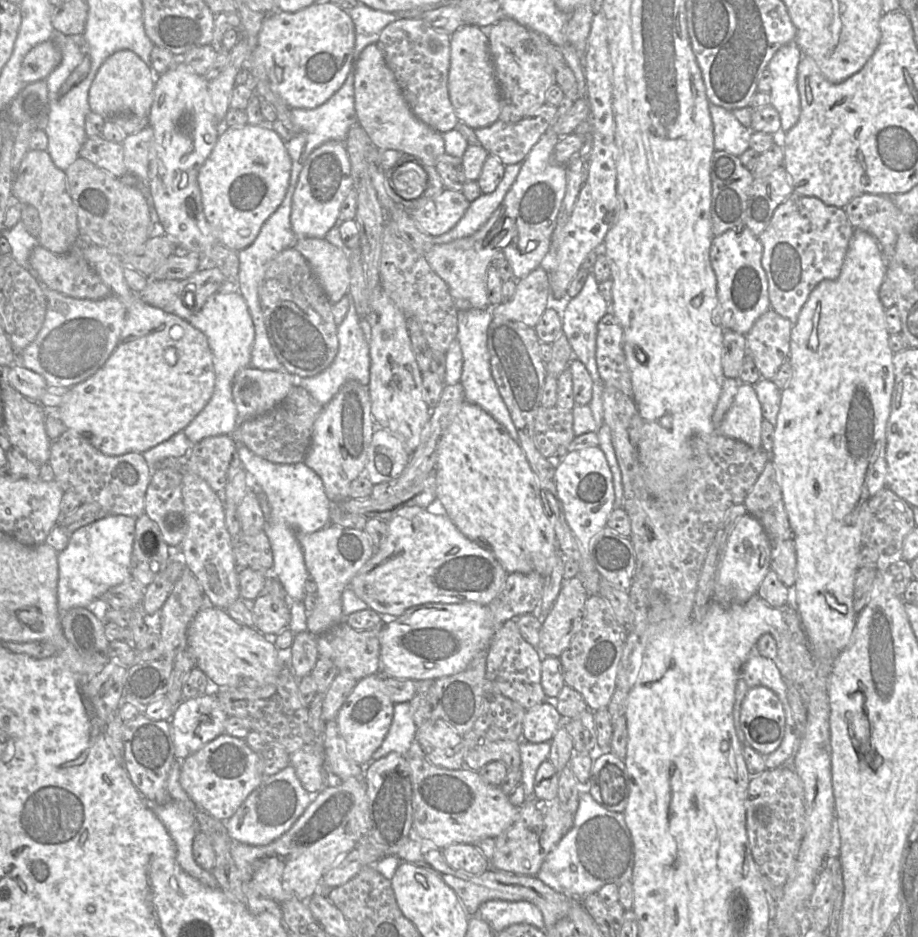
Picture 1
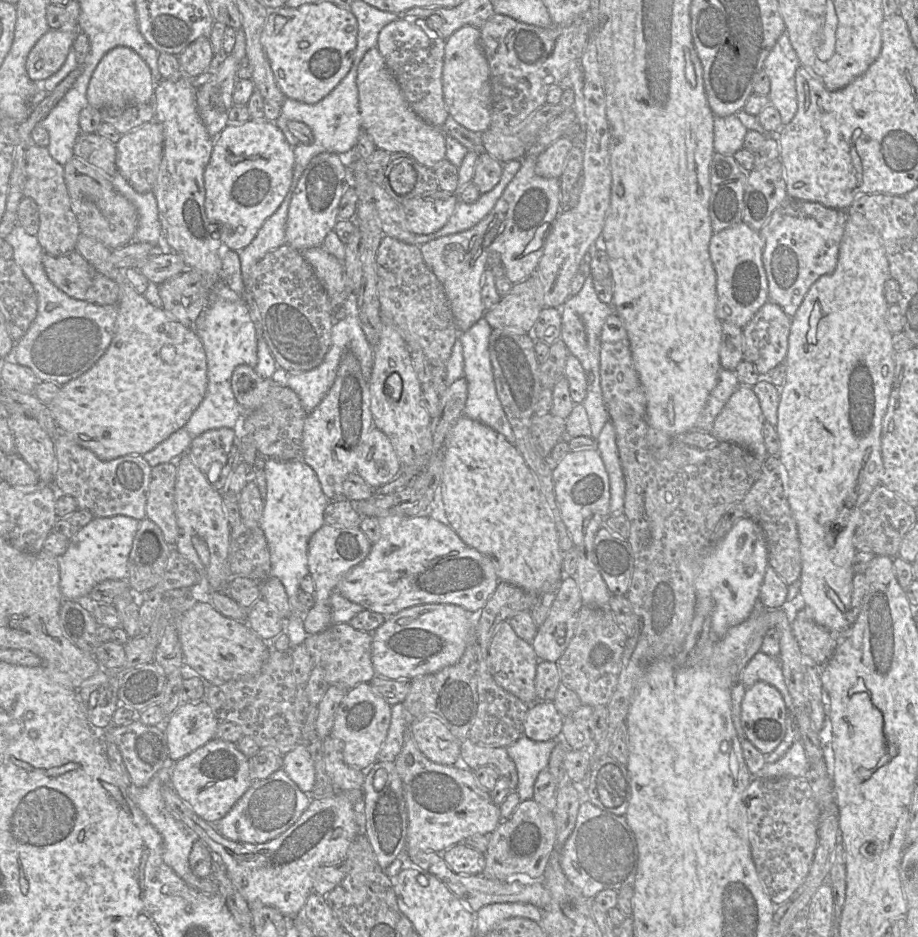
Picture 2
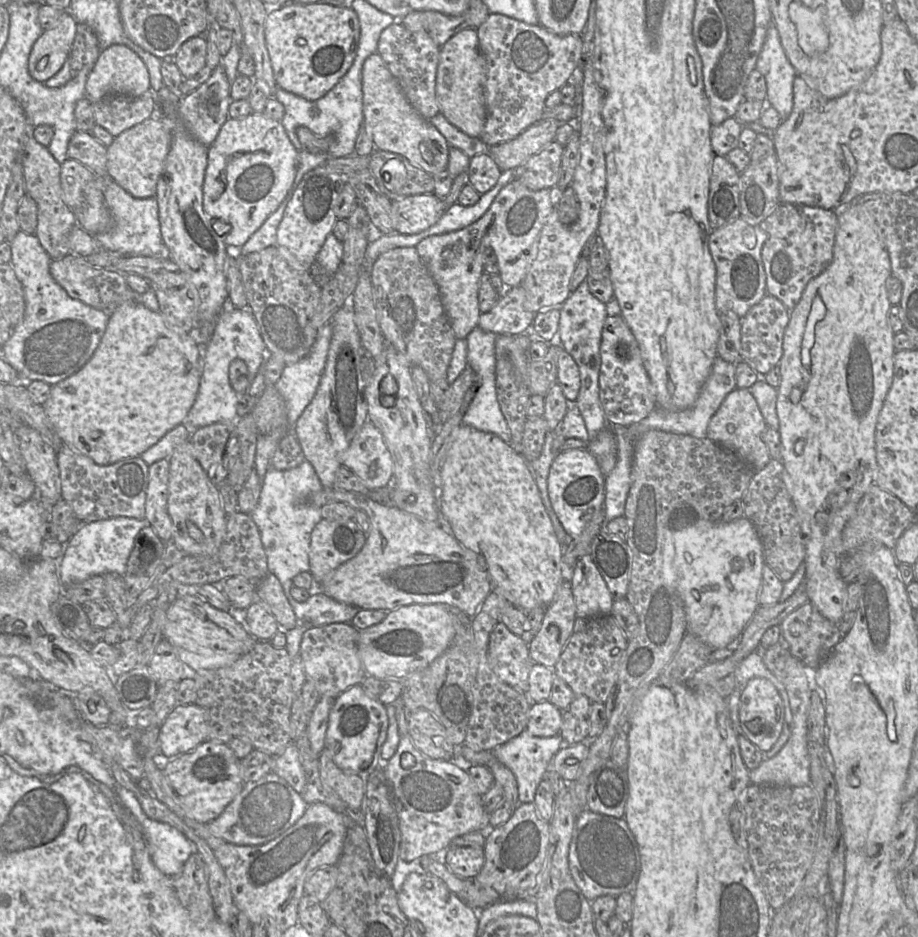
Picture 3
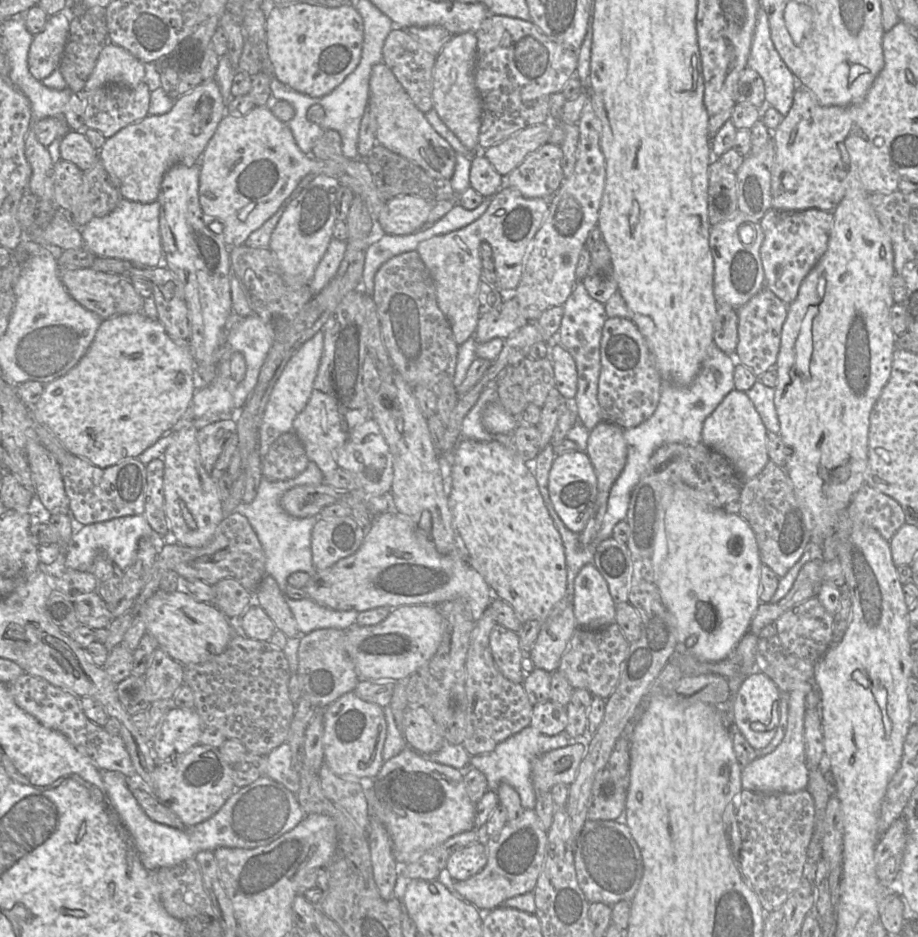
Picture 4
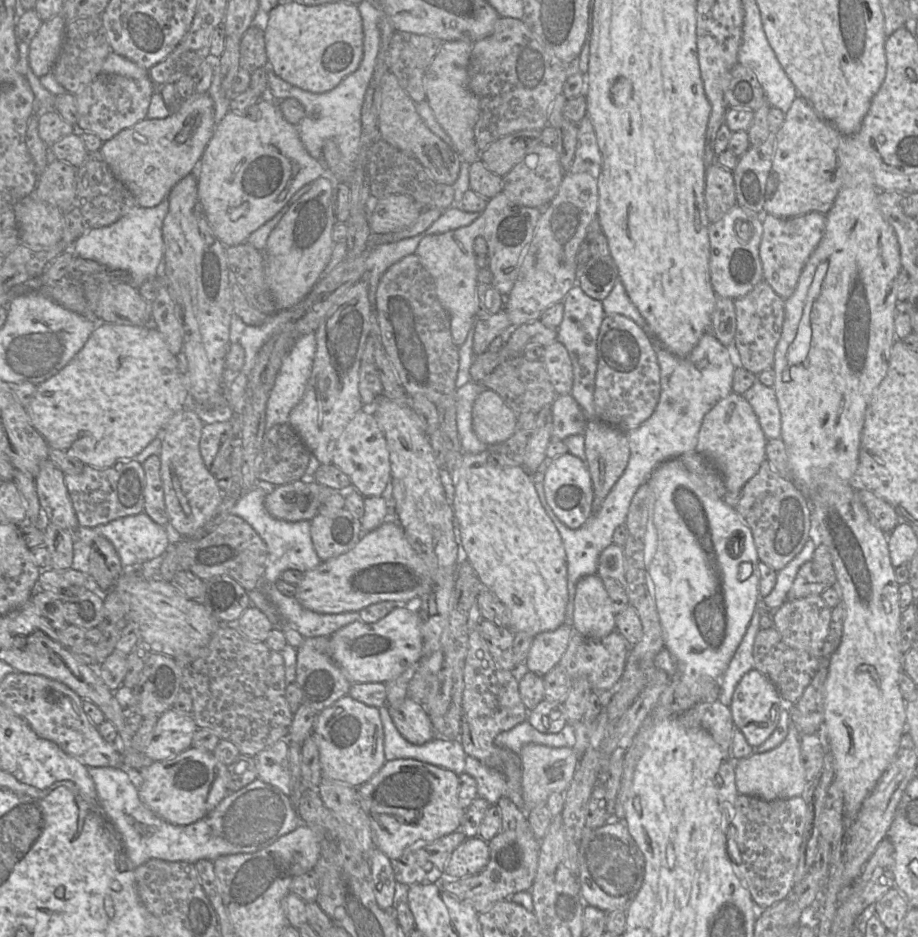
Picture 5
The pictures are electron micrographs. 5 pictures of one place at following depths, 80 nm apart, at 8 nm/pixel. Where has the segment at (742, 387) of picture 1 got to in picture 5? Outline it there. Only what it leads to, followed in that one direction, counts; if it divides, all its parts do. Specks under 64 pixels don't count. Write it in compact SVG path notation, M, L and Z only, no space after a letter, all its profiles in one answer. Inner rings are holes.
M731 392L703 418L695 451L704 455L720 472L727 491L741 491L766 459L766 437L747 400Z

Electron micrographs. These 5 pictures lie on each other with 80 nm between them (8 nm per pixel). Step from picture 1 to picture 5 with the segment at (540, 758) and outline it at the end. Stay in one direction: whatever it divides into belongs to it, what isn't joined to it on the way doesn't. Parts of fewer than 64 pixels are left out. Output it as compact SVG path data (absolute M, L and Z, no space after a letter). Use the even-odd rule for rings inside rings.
M528 720L519 723L508 731L501 732L494 739L496 746L508 748L518 755L522 747L528 743L554 748L567 746L567 740L561 731L553 734L541 733ZM467 755L465 773L476 780L478 797L485 799L490 805L497 805L501 797L507 797L519 809L525 811L521 788L512 788L502 772Z

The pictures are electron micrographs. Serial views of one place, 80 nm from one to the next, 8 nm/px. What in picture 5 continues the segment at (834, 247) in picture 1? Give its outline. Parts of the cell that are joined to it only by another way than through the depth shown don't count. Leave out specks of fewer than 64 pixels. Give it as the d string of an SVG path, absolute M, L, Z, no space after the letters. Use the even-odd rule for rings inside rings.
M814 211L794 217L777 217L764 213L761 216L761 223L763 233L759 257L763 279L785 300L793 294L801 272L824 235L826 215Z

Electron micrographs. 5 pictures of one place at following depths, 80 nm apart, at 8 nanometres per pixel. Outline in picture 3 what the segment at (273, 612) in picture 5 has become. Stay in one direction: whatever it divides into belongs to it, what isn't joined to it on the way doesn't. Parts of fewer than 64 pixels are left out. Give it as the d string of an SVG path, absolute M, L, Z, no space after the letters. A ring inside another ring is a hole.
M317 588L309 591L310 596L305 602L288 601L299 623L310 626L351 623L360 610L330 598Z

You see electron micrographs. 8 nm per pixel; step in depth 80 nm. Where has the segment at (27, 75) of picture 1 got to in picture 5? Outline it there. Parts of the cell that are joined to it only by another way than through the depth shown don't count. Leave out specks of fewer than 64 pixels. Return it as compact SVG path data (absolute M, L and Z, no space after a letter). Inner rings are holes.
M61 14L55 15L42 22L29 42L29 66L37 77L52 72L62 48L66 25Z

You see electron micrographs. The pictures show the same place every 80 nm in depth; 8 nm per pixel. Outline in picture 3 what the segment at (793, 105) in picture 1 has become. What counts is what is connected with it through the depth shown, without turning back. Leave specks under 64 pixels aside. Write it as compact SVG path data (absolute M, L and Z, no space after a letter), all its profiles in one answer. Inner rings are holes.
M774 24L768 27L755 69L764 76L766 81L766 106L772 106L779 113L781 121L786 120L793 109L793 84L797 73L782 48L779 33Z

